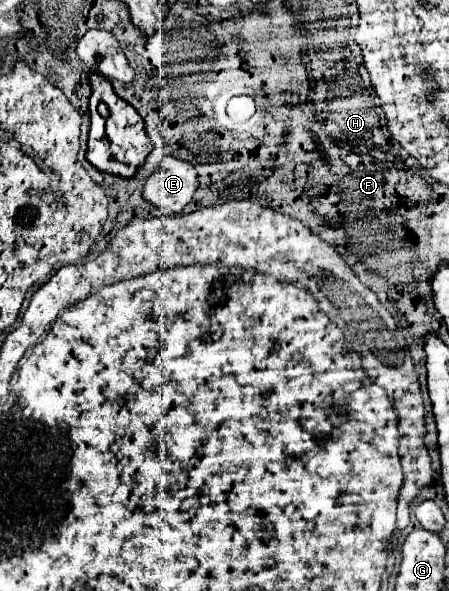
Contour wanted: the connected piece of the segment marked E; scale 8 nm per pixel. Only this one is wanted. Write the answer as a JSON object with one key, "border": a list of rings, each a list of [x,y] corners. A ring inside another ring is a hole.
{"border":[[[166,154],[160,168],[146,178],[142,196],[154,206],[178,214],[192,200],[196,188],[198,174],[192,164]]]}

